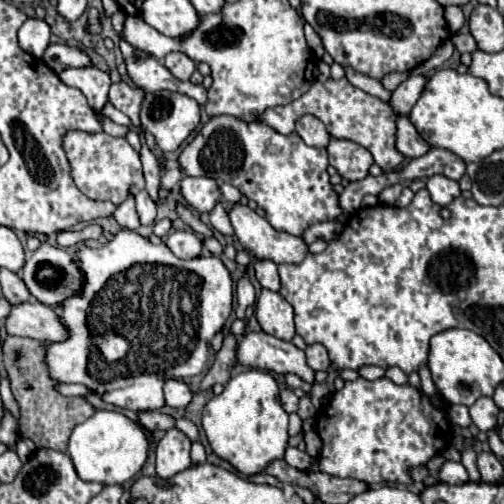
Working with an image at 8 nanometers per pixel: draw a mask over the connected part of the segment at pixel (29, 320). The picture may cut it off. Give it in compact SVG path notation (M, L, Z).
M36 300L12 306L12 312L6 322L8 334L36 338L46 344L64 342L70 338L68 328L60 320L60 314L54 308L46 308Z

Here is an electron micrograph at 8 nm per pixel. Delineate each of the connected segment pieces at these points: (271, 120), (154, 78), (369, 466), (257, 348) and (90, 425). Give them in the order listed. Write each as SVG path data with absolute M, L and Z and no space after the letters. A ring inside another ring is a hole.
M328 78L322 84L314 82L310 86L310 90L306 94L302 94L298 100L286 104L286 106L266 108L260 114L260 120L264 120L266 124L270 124L274 130L278 130L282 134L290 134L292 130L295 130L296 120L302 114L318 116L326 124L326 130L330 136L352 140L352 142L364 146L372 156L386 156L386 164L400 164L404 160L404 156L394 148L396 116L394 116L392 108L386 102L354 88L352 84L346 84L346 78L342 78L342 80Z
M120 40L120 50L122 50L124 62L126 62L128 76L138 88L142 88L146 92L158 92L158 90L180 92L180 94L194 98L200 106L206 104L208 94L206 94L206 88L202 84L174 80L174 76L170 76L170 72L166 70L164 64L160 64L158 60L154 60L150 56L138 58L134 48L130 48L130 44L126 44L124 40Z
M356 378L346 382L342 390L336 390L328 404L324 404L316 414L316 432L322 438L322 450L318 456L318 464L322 472L338 478L356 478L366 484L374 482L398 482L412 484L410 470L416 466L424 466L430 458L446 450L454 438L452 424L448 420L446 410L438 408L430 396L422 392L420 386L410 384L394 384L390 378L366 380Z
M248 332L236 340L236 360L248 368L260 368L276 374L298 374L304 382L314 382L314 370L306 364L306 354L292 342L266 332Z
M98 410L86 422L78 424L68 442L68 454L74 462L78 476L86 482L102 484L124 484L128 482L146 462L148 440L138 422L130 420L122 412Z

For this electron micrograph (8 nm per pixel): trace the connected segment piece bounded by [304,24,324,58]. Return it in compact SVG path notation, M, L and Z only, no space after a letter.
M304 24L304 36L306 36L306 42L308 42L310 50L314 52L314 56L316 56L316 58L322 58L322 54L324 54L322 40L320 40L320 36L314 32L314 28L310 28L310 24Z

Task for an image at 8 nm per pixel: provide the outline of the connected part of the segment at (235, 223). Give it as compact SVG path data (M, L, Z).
M234 204L232 212L230 212L230 222L234 228L236 238L240 240L240 244L244 246L244 250L258 260L272 260L274 264L298 264L304 260L304 256L308 254L308 244L298 238L298 236L290 236L286 232L278 232L270 226L270 222L262 216L258 216L254 210L250 210L248 206L242 204Z

